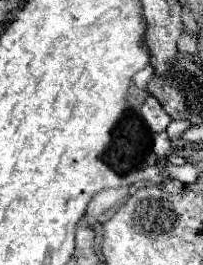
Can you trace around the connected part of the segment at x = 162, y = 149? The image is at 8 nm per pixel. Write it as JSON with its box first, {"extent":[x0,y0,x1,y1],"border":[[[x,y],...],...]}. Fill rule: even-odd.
{"extent":[153,131,173,165],"border":[[[161,131],[161,133],[155,133],[153,135],[153,151],[157,157],[161,157],[159,165],[163,165],[167,161],[167,157],[173,153],[171,149],[171,141],[167,137],[167,131]]]}

